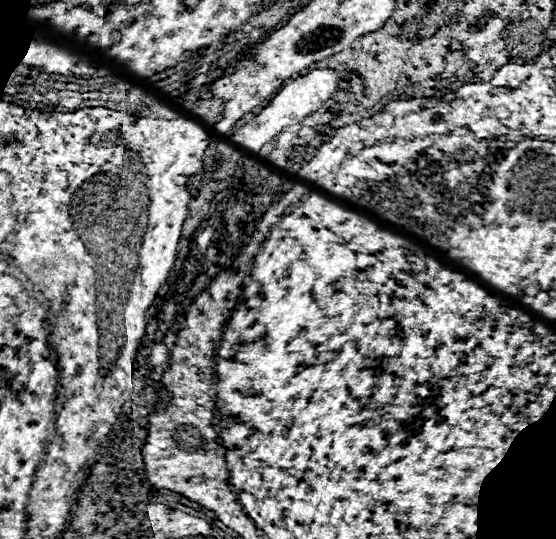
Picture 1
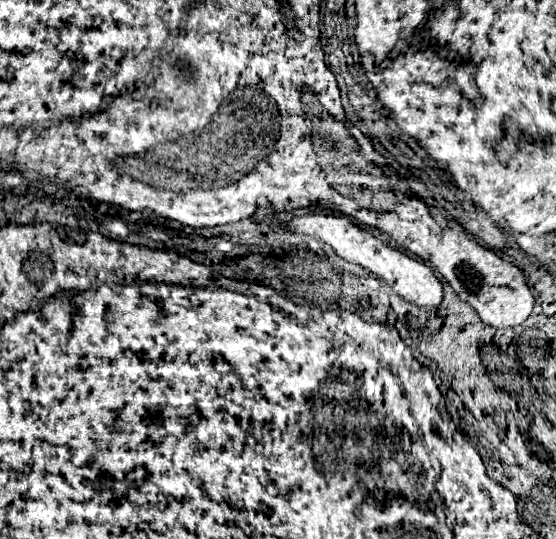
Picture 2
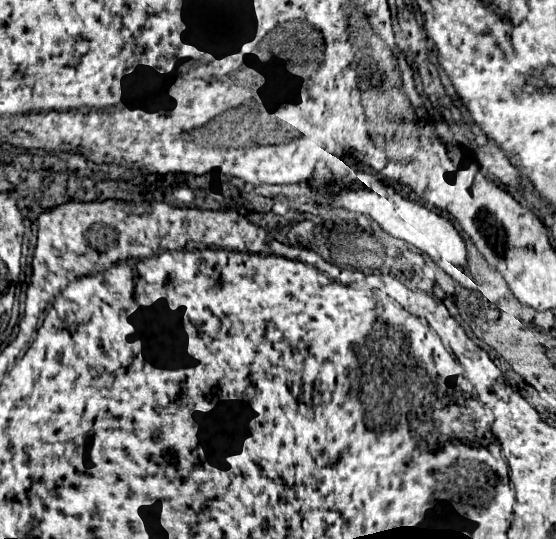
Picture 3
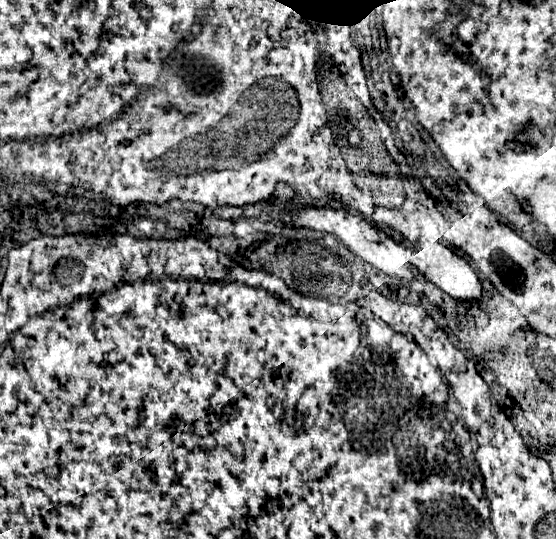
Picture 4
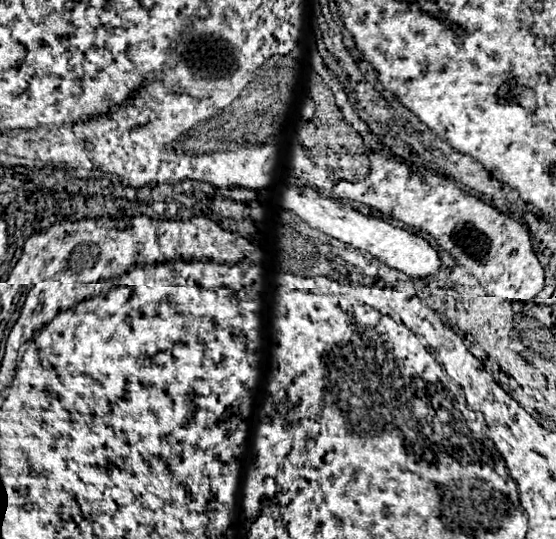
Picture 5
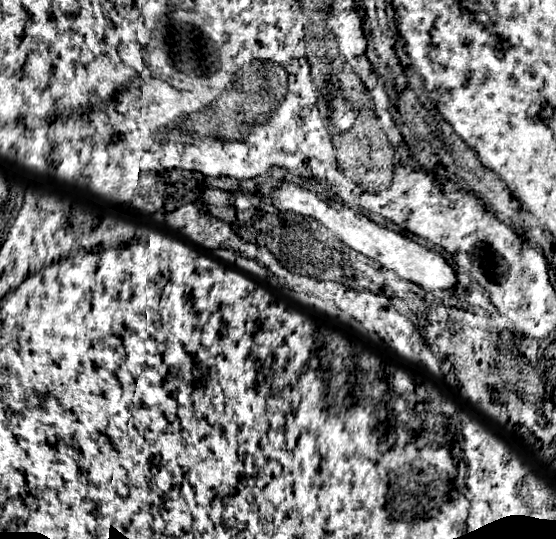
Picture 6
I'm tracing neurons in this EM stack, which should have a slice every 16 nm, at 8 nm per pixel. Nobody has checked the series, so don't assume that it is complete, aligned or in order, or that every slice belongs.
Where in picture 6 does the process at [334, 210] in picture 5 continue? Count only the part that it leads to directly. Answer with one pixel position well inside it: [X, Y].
[402, 256]

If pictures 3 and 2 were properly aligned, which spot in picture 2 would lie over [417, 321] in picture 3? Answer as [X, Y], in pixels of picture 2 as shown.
[370, 356]

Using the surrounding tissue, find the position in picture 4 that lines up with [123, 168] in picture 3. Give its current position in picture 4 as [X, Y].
[87, 201]

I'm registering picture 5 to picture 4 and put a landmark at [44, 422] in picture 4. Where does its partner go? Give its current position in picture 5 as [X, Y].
[83, 416]

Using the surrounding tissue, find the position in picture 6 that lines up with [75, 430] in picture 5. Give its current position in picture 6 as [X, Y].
[28, 408]

